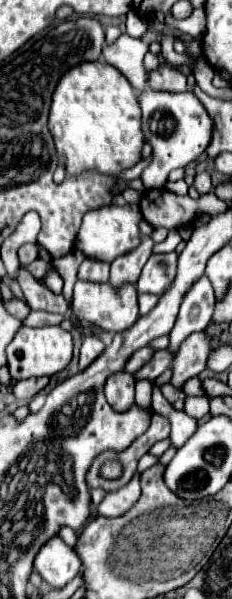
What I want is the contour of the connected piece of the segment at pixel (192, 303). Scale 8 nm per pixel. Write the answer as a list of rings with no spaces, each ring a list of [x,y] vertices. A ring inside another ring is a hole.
[[[203,275],[189,287],[189,291],[185,293],[185,297],[181,301],[181,309],[179,309],[175,327],[169,333],[169,337],[171,337],[169,351],[177,349],[181,345],[181,341],[187,335],[191,335],[193,331],[205,331],[211,323],[213,309],[215,309],[213,287],[211,287],[209,279]]]

